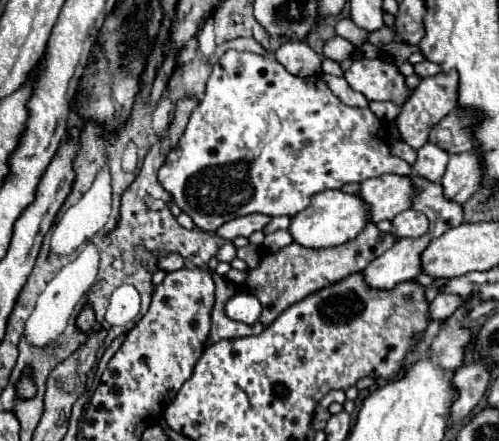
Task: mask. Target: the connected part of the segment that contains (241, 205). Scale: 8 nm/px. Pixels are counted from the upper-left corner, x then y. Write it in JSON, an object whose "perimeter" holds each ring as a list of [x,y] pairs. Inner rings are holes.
{"perimeter":[[[226,51],[214,65],[206,85],[206,95],[194,109],[184,135],[180,137],[176,149],[168,153],[166,163],[160,167],[158,181],[172,195],[174,203],[192,217],[196,227],[202,231],[216,231],[220,225],[238,215],[296,215],[300,209],[306,209],[310,205],[312,195],[326,189],[342,189],[348,183],[362,183],[382,173],[412,175],[412,181],[418,187],[414,209],[422,211],[430,221],[428,239],[400,239],[392,249],[388,249],[364,269],[370,287],[392,289],[398,283],[414,279],[422,273],[420,257],[424,249],[432,239],[460,225],[464,221],[464,209],[460,203],[450,201],[444,195],[440,183],[424,181],[408,163],[394,157],[386,141],[386,123],[378,119],[368,107],[356,109],[344,105],[322,81],[322,77],[296,77],[288,73],[272,55]]]}

